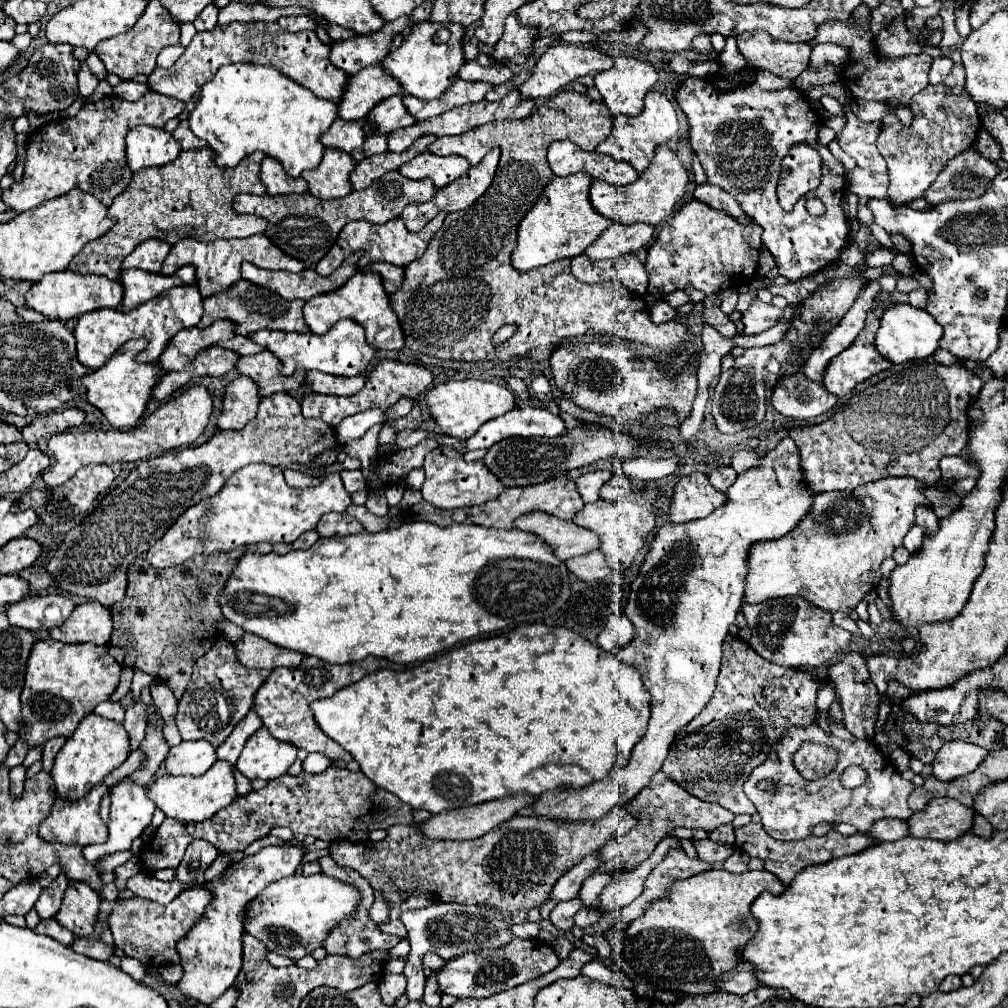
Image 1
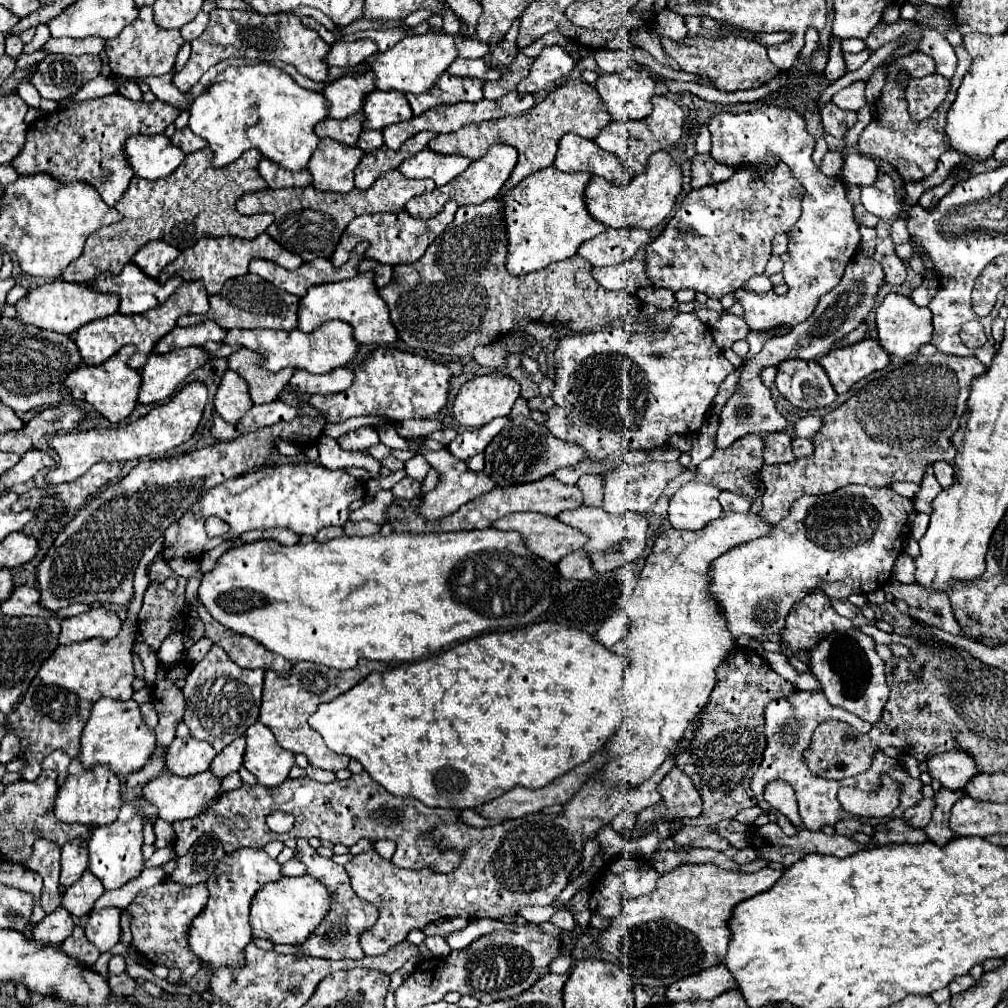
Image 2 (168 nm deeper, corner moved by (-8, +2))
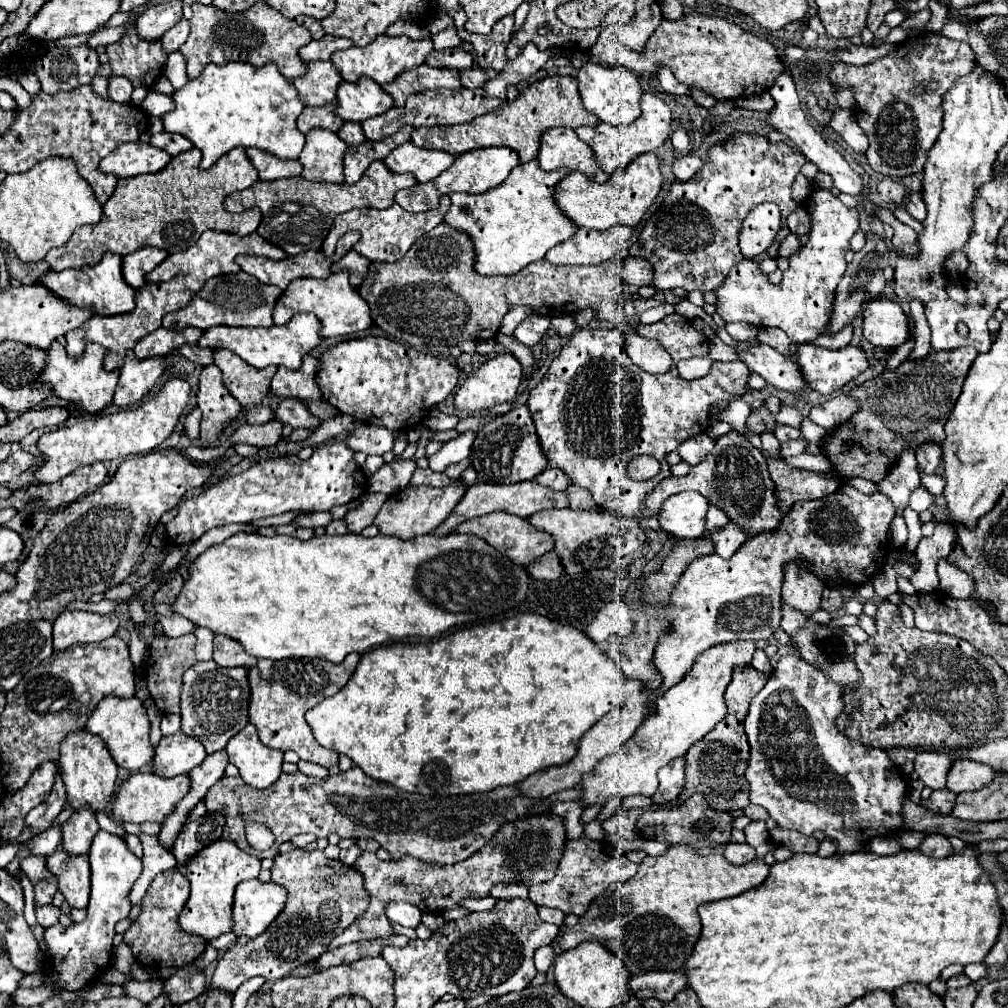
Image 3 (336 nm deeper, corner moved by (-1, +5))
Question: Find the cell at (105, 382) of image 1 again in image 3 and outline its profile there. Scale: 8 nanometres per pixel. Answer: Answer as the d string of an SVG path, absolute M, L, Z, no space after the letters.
M52 342L48 352L46 352L46 366L42 368L38 380L40 382L48 382L54 390L54 394L58 398L64 398L64 400L70 400L70 402L76 402L80 404L86 412L90 414L96 414L100 412L102 408L106 408L110 402L112 402L112 396L114 396L114 386L118 382L118 372L106 372L102 368L102 358L104 358L106 350L98 344L88 344L84 348L84 354L80 358L70 358L66 356L66 350L62 344L58 342Z

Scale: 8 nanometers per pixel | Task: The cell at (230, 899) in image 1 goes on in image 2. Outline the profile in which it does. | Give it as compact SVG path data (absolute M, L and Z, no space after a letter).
M239 849L237 853L229 853L219 861L217 869L207 881L211 893L209 903L189 927L189 947L209 971L219 967L241 969L245 965L245 947L253 937L249 925L251 901L265 883L273 883L283 877L281 867L283 865L277 859L271 859L261 849Z

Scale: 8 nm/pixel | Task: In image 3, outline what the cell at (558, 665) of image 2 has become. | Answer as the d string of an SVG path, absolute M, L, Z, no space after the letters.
M520 612L500 622L488 622L488 624L456 630L438 640L418 642L418 644L398 642L362 654L362 660L356 672L352 674L352 678L346 682L346 686L332 698L326 698L318 706L310 708L306 712L306 722L312 728L312 734L320 746L330 748L338 754L346 754L358 768L364 770L366 776L378 782L388 782L406 792L418 792L426 796L432 794L452 796L452 794L486 792L496 786L518 784L542 768L570 762L578 750L578 742L582 734L622 702L624 702L624 674L594 642L590 642L590 638L586 638L580 630L572 626L564 626L536 612Z

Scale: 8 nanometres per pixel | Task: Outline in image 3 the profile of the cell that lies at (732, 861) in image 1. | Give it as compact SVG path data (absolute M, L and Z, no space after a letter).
M730 842L726 848L724 848L724 856L726 860L730 860L732 864L746 864L750 860L756 858L756 852L750 844L736 844L736 842Z

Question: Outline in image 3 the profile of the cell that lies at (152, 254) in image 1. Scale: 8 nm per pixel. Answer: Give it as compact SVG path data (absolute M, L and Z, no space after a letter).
M142 248L136 250L134 254L128 254L126 258L122 258L124 280L136 290L142 288L146 284L144 276L152 272L160 262L164 262L166 256L168 256L166 250L158 250L158 248Z

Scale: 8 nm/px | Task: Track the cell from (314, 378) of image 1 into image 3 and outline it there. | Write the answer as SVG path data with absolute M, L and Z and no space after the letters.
M304 356L298 370L278 368L270 382L270 390L280 398L316 400L316 372L318 360L314 356Z

